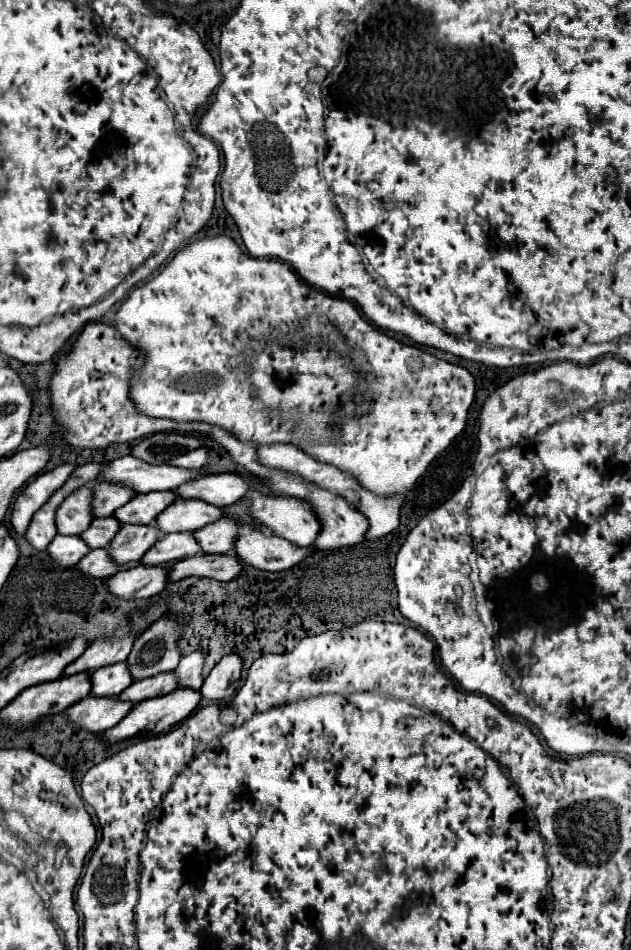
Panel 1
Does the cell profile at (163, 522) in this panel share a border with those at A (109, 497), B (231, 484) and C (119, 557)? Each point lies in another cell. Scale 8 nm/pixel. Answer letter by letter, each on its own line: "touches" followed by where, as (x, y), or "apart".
A: apart
B: touches (200, 500)
C: touches (158, 528)

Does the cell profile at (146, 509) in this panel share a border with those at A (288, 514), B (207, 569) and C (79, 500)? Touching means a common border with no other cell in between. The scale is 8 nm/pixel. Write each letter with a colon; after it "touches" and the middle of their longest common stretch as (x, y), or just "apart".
A: apart
B: apart
C: apart

